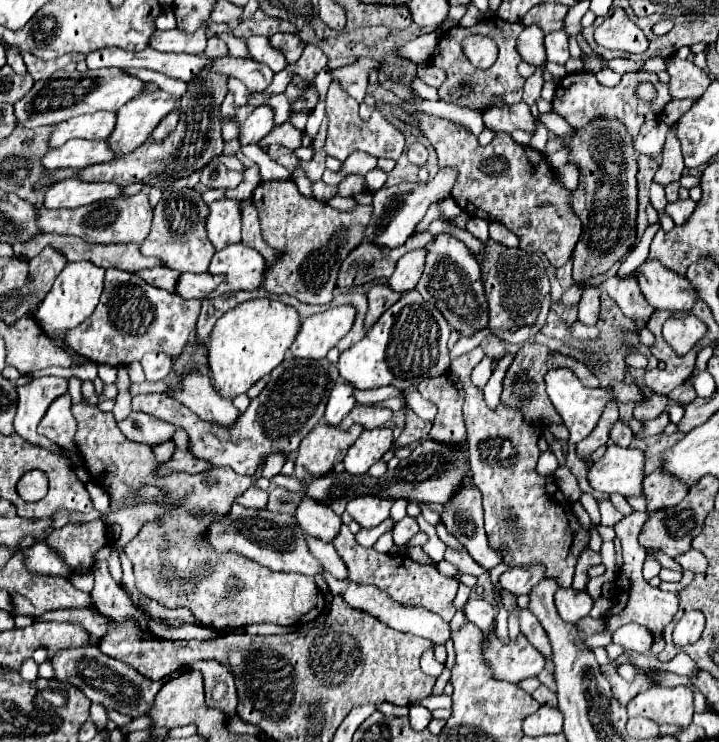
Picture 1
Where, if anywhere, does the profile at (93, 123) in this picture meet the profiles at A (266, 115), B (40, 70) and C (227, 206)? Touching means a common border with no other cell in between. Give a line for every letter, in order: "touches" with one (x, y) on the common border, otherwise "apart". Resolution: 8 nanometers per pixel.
A: apart
B: apart
C: apart

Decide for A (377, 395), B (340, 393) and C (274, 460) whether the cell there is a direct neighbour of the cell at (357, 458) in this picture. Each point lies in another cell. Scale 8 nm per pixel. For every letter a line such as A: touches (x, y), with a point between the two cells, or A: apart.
A: apart
B: apart
C: apart

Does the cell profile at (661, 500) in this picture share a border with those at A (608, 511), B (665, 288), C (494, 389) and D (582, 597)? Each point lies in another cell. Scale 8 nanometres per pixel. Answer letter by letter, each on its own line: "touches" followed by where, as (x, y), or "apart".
A: apart
B: apart
C: apart
D: apart

